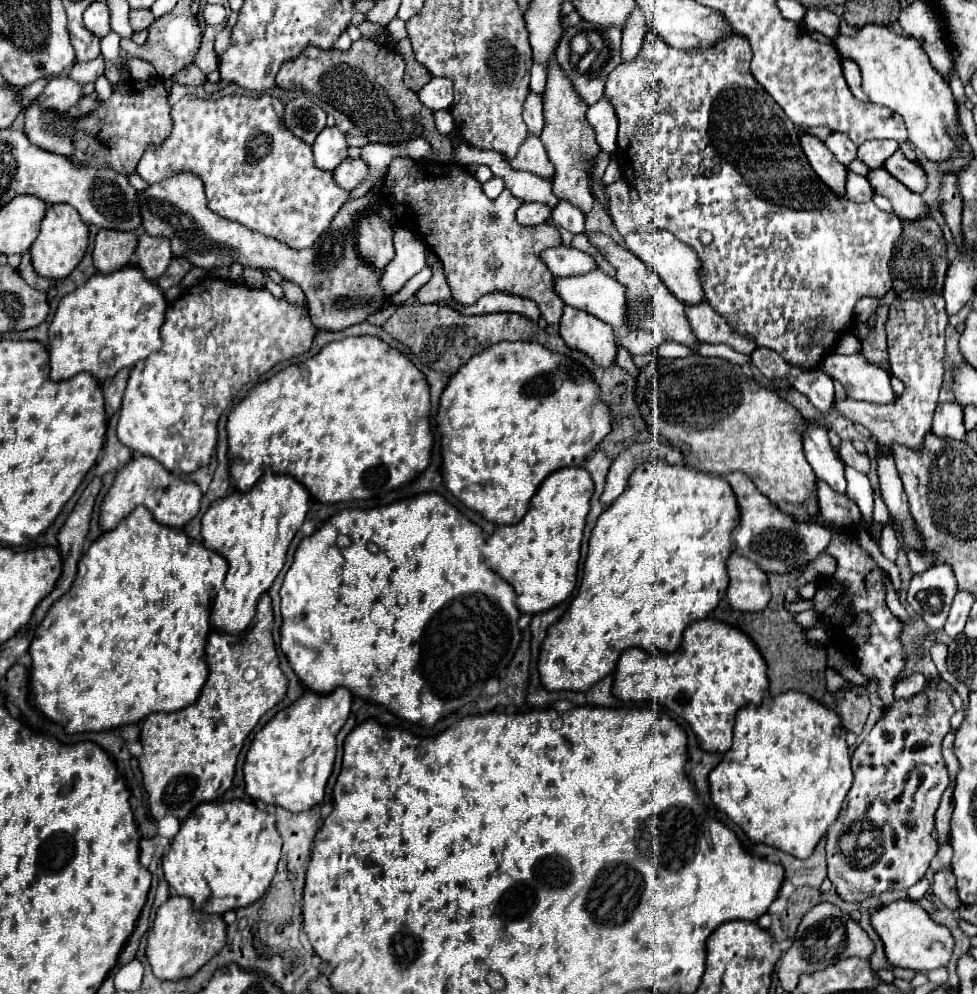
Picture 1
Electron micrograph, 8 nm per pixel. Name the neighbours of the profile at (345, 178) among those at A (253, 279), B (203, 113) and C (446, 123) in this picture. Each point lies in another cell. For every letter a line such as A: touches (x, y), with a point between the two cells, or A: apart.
A: apart
B: touches (337, 183)
C: apart

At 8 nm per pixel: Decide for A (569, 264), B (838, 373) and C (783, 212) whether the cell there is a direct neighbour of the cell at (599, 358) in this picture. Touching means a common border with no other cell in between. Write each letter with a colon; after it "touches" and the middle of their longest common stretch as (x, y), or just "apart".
A: apart
B: apart
C: apart

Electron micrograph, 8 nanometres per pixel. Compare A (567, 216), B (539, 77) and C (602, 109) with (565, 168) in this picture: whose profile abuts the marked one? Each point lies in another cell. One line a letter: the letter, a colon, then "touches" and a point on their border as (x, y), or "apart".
A: touches (574, 205)
B: touches (546, 83)
C: touches (592, 128)

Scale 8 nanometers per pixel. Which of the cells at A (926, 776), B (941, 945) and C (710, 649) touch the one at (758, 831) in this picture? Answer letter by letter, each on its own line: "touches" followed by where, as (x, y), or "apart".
A: touches (845, 797)
B: apart
C: touches (734, 721)

